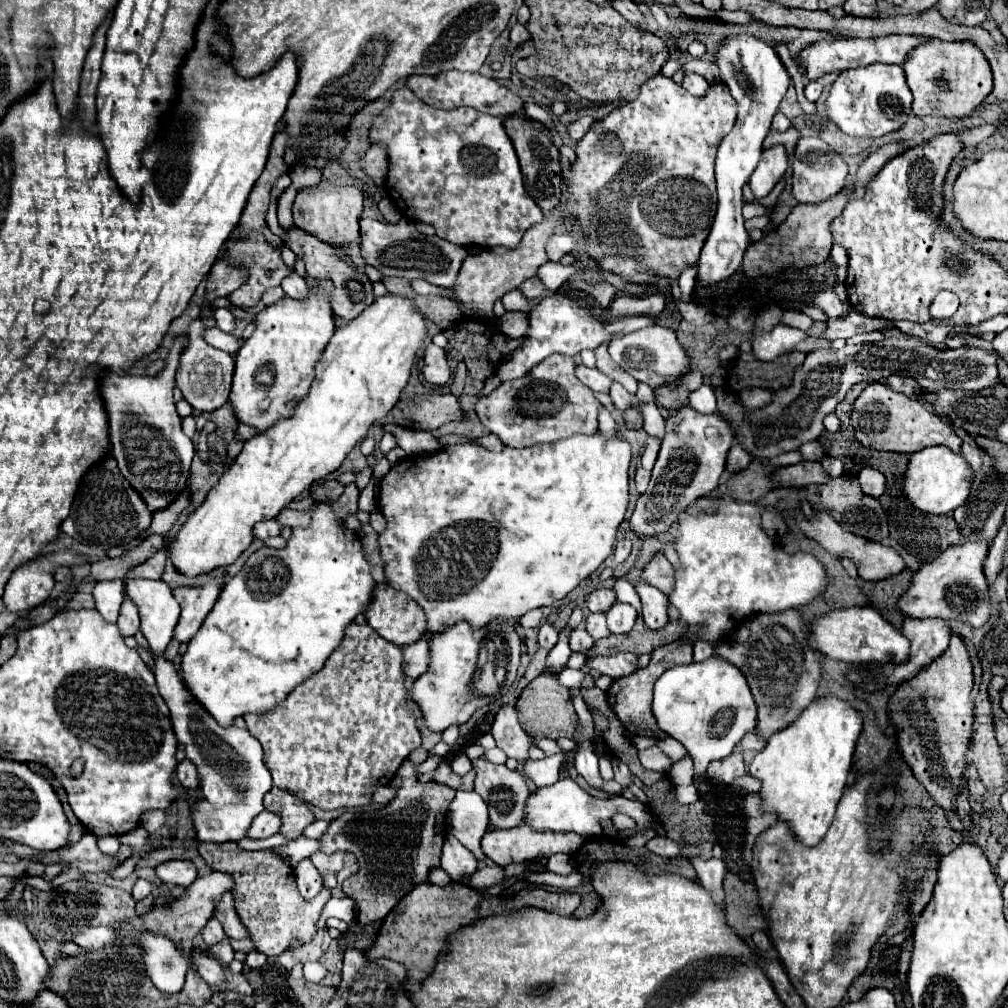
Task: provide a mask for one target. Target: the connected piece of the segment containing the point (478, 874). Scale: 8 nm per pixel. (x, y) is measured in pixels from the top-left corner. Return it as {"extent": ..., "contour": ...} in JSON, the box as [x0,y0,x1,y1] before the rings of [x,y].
{"extent":[463,866,505,888],"contour":[[[485,866],[485,868],[479,868],[475,870],[471,876],[467,876],[463,882],[471,888],[489,888],[489,886],[495,886],[499,884],[501,880],[505,878],[505,872],[503,868],[499,866]]]}

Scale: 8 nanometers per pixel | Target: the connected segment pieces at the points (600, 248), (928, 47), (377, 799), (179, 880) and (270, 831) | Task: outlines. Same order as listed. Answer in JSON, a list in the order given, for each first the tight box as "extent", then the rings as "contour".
[{"extent":[557,74,737,282],"contour":[[[657,74],[641,84],[639,96],[633,102],[625,102],[623,106],[615,108],[607,118],[597,120],[593,124],[593,128],[577,144],[577,164],[571,168],[569,188],[565,192],[567,202],[559,204],[557,210],[561,210],[563,216],[573,216],[575,220],[579,218],[581,228],[587,234],[587,242],[589,242],[587,254],[599,264],[599,268],[613,270],[621,278],[627,278],[627,282],[635,282],[635,278],[641,274],[677,278],[685,266],[695,264],[699,260],[699,252],[701,252],[703,242],[709,234],[709,226],[713,224],[713,214],[717,208],[717,192],[715,192],[715,176],[713,176],[715,150],[717,150],[721,138],[725,134],[729,134],[729,130],[735,126],[735,116],[737,116],[737,102],[733,100],[729,88],[723,82],[711,84],[705,96],[693,96],[681,84],[677,84],[673,78]]]},{"extent":[905,38,993,118],"contour":[[[929,38],[911,50],[905,58],[905,76],[913,92],[913,112],[921,116],[939,118],[965,118],[969,116],[991,92],[993,74],[983,52],[967,40],[943,42],[939,38]]]},{"extent":[371,785,396,804],"contour":[[[390,785],[380,786],[373,794],[371,803],[385,804],[391,801],[396,795],[396,790]]]},{"extent":[157,860,197,888],"contour":[[[169,860],[157,866],[157,876],[165,884],[189,888],[197,878],[197,868],[191,860]]]},{"extent":[249,810,281,838],"contour":[[[263,810],[249,828],[249,838],[269,838],[281,830],[281,818],[275,812]]]}]

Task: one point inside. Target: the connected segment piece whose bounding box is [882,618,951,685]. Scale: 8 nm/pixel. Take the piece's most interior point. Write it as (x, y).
(929, 637)

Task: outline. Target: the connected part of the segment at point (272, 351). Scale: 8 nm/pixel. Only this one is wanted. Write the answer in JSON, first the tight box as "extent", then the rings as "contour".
{"extent":[229,280,335,432],"contour":[[[315,280],[315,284],[317,286],[309,288],[307,298],[303,300],[283,296],[281,302],[263,308],[255,316],[253,334],[243,342],[235,356],[229,402],[237,420],[255,426],[257,432],[267,430],[279,418],[289,416],[297,400],[309,392],[315,362],[335,332],[335,316],[331,308],[333,282]]]}

